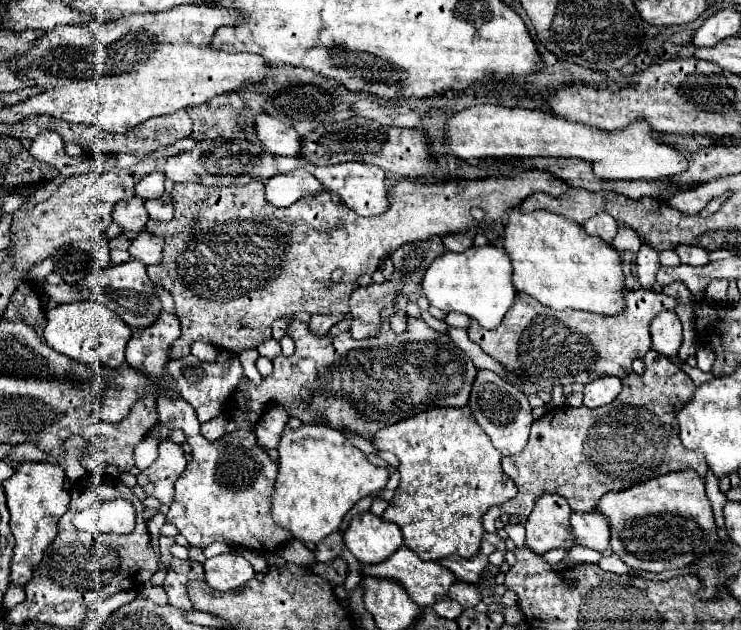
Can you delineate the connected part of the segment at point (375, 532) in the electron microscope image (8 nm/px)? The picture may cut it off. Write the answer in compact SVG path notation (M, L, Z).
M369 511L351 519L343 539L347 549L363 565L383 563L403 545L401 529L395 523L371 515Z

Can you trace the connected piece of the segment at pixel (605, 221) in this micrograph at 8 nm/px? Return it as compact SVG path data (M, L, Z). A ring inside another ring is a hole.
M597 215L593 219L589 219L585 225L583 225L585 233L587 235L597 235L601 237L605 243L611 243L617 235L617 223L611 215Z

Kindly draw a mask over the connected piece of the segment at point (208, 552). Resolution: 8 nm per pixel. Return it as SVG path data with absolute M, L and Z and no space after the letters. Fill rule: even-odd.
M211 543L209 547L203 549L205 557L217 557L217 555L223 555L223 553L229 553L233 547L227 545L227 543Z

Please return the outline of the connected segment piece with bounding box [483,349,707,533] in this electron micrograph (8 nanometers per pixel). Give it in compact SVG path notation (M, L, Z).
M653 349L647 351L643 361L645 361L645 373L643 375L631 373L629 377L622 379L621 393L617 395L613 403L599 407L599 409L587 409L587 407L573 409L573 407L561 405L561 407L547 409L545 415L533 423L531 437L529 437L525 451L511 455L511 457L503 457L503 471L517 485L519 491L511 501L499 507L491 507L483 515L483 527L487 533L497 533L495 521L501 519L503 515L517 515L525 519L529 511L533 509L533 503L537 501L537 497L543 493L557 493L567 499L573 511L587 513L597 507L597 501L605 493L629 489L631 485L649 481L659 475L695 469L701 477L705 477L707 463L705 463L703 453L687 451L681 445L679 431L677 431L677 419L673 415L675 407L683 405L687 399L693 397L695 383L683 369L679 369L675 363L671 363L667 357L659 355Z

